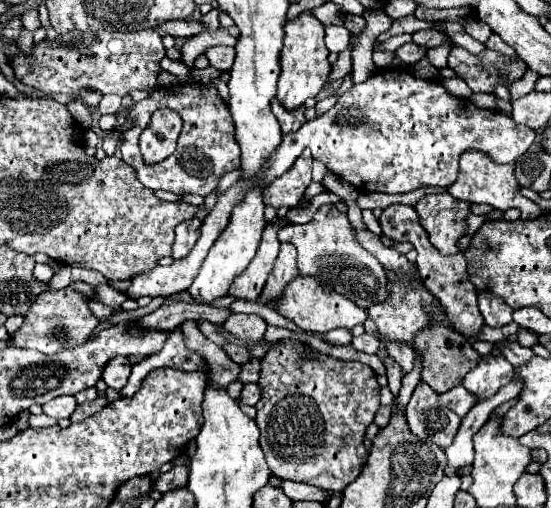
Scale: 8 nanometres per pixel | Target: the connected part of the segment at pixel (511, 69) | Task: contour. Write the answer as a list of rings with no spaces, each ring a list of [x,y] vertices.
[[[458,46],[450,50],[448,66],[456,70],[474,92],[494,92],[494,84],[504,84],[500,74],[506,74],[506,82],[512,84],[526,72],[526,64],[518,58],[510,60],[492,50],[472,56],[468,50]]]

